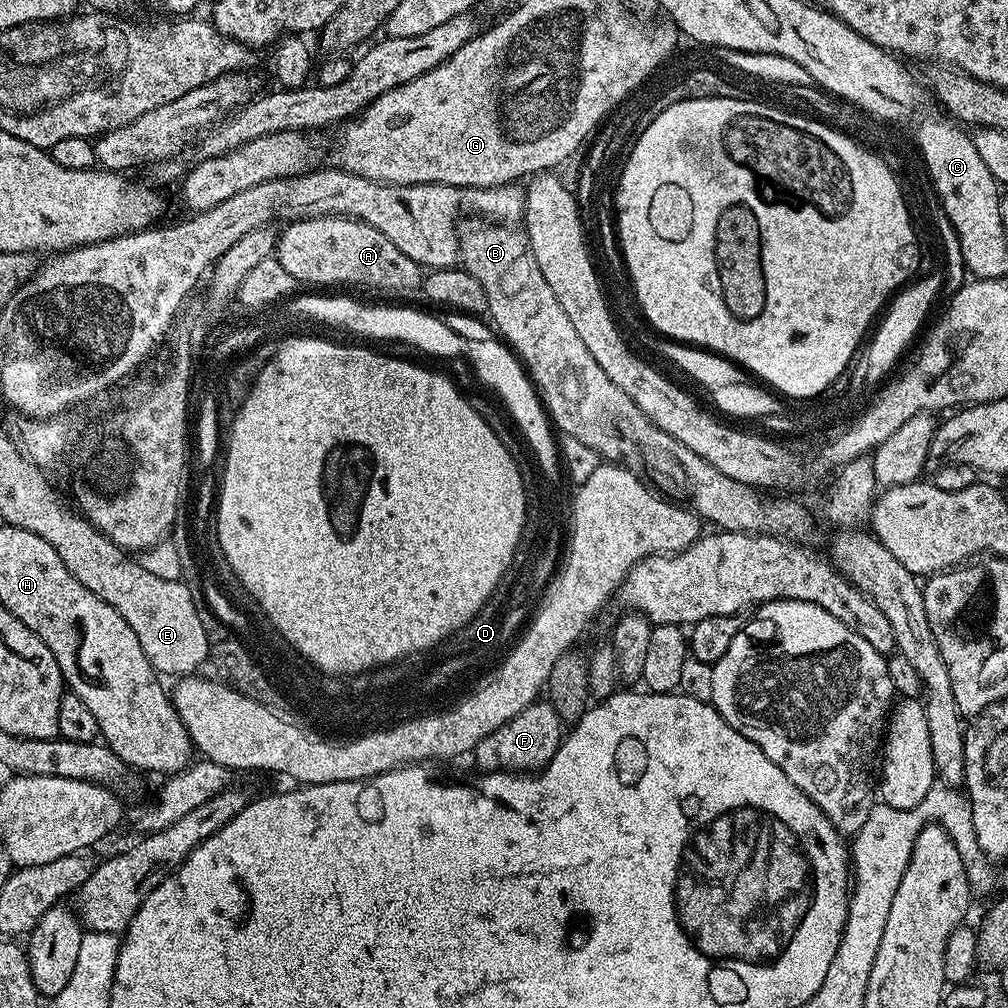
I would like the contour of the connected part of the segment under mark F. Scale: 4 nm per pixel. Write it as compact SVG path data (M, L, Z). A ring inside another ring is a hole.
M537 702L526 706L522 714L514 714L514 718L498 726L494 734L486 734L486 738L478 742L474 757L476 756L477 766L481 768L479 771L484 774L490 772L532 774L547 766L550 758L554 758L565 735L565 725L554 710L554 706L547 702Z

